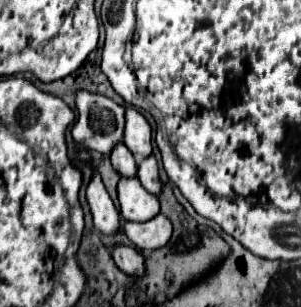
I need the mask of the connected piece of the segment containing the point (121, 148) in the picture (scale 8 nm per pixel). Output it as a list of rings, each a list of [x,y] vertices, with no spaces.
[[[117,145],[113,149],[111,163],[113,163],[113,169],[119,175],[133,175],[135,177],[135,173],[137,173],[137,161],[135,161],[133,153],[125,145]]]

